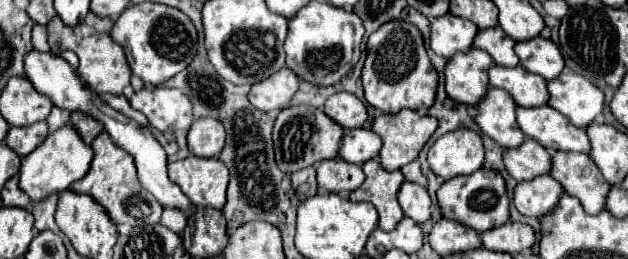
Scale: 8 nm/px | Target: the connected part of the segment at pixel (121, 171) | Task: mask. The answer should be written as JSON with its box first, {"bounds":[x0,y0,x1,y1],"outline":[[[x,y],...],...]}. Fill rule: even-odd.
{"bounds":[71,131,163,227],"outline":[[[105,131],[97,135],[97,139],[93,141],[91,147],[95,151],[95,157],[91,161],[91,167],[85,173],[83,179],[79,179],[79,181],[75,181],[71,185],[71,191],[87,193],[97,203],[103,203],[105,209],[107,209],[107,213],[109,213],[109,217],[113,219],[115,225],[135,227],[135,225],[147,225],[147,223],[159,221],[163,207],[155,201],[155,197],[151,197],[151,193],[147,193],[139,185],[133,157],[127,151],[123,151],[119,145],[115,145],[111,141],[109,133],[105,133]]]}

